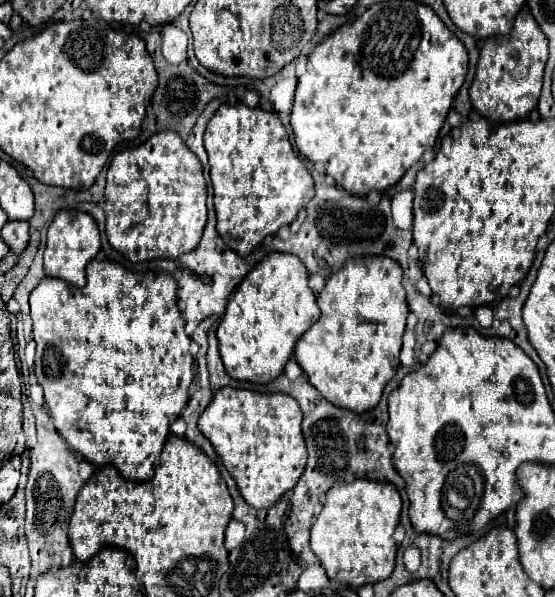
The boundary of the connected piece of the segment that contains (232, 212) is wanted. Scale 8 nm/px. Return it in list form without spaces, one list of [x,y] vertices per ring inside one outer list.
[[[222,105],[214,117],[208,121],[204,133],[204,147],[210,159],[210,179],[214,187],[214,207],[216,207],[216,229],[222,241],[230,245],[240,257],[246,257],[254,247],[258,247],[264,237],[276,235],[280,227],[290,225],[306,203],[314,197],[314,181],[302,159],[294,153],[288,133],[274,111],[264,111],[260,107]]]

